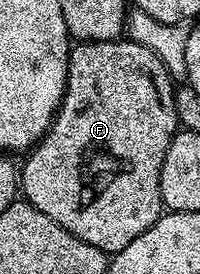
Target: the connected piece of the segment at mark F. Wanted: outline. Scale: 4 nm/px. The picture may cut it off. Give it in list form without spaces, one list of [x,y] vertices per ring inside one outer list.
[[[130,40],[117,42],[81,42],[70,47],[67,56],[67,87],[63,89],[63,103],[59,105],[59,111],[51,121],[51,127],[47,129],[40,142],[32,146],[27,158],[21,162],[21,194],[33,208],[45,212],[53,224],[61,224],[65,232],[77,236],[77,240],[85,240],[85,244],[93,244],[93,248],[101,248],[108,256],[114,256],[121,248],[133,244],[141,232],[145,232],[158,218],[162,218],[165,207],[161,200],[161,164],[165,160],[165,152],[169,152],[169,144],[173,136],[180,129],[177,120],[177,108],[175,107],[175,91],[171,74],[149,52],[149,48],[141,48],[141,44]]]

